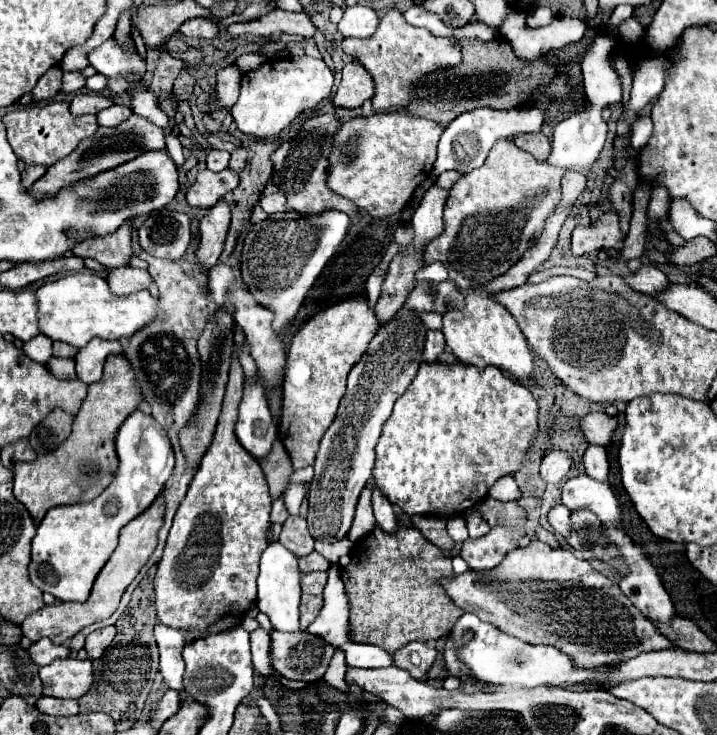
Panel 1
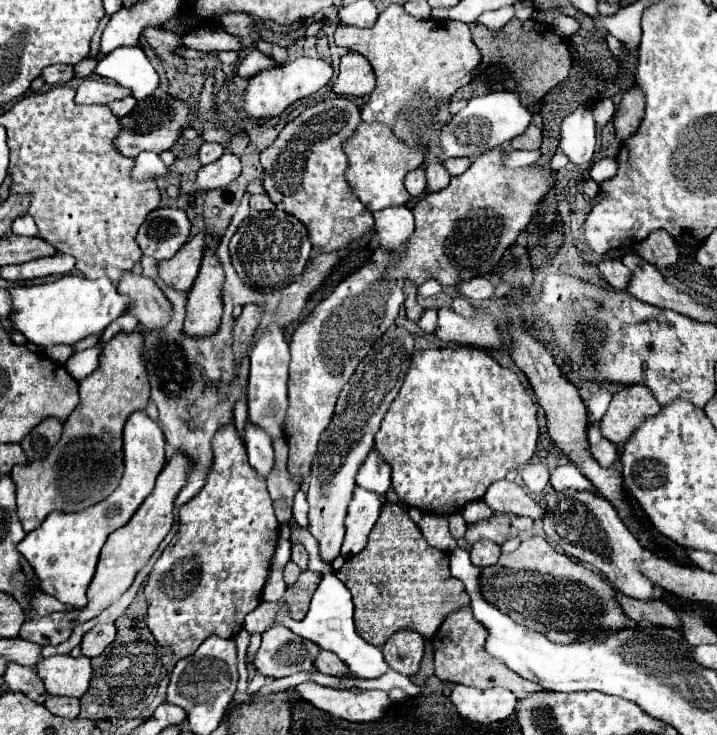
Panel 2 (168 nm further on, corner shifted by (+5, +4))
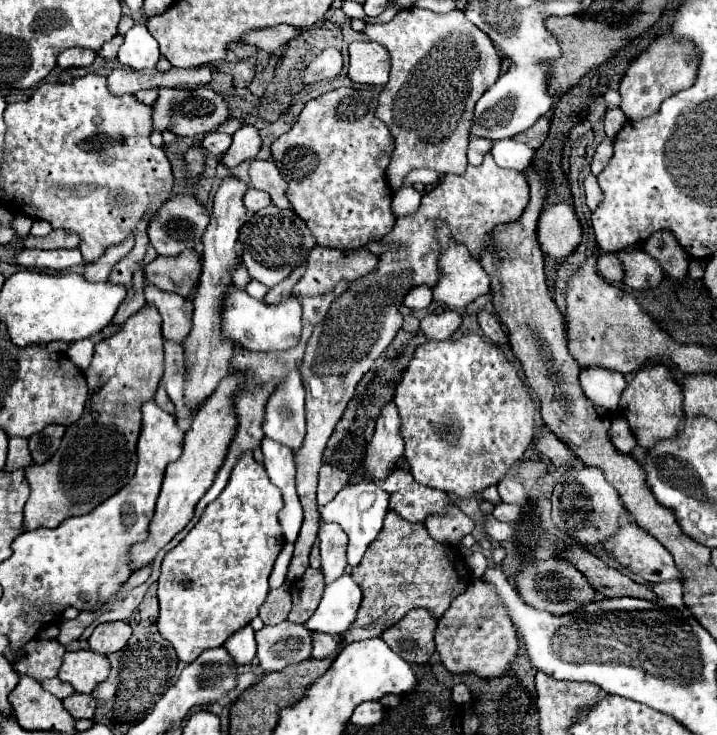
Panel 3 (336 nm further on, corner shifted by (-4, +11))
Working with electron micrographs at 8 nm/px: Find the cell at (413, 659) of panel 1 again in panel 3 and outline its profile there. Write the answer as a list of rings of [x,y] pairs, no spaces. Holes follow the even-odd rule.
[[[415,609],[415,611],[409,611],[397,625],[389,627],[381,635],[381,639],[385,639],[387,645],[407,663],[427,663],[435,653],[435,641],[433,641],[435,627],[437,627],[437,621],[431,617],[431,613],[427,613],[425,609]]]

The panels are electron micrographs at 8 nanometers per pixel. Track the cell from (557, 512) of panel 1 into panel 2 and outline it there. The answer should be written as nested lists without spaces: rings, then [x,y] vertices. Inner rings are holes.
[[[498,480],[492,486],[488,486],[484,502],[494,512],[530,516],[534,520],[544,518],[546,514],[546,510],[542,510],[528,494],[524,494],[516,482],[508,482],[508,480]]]

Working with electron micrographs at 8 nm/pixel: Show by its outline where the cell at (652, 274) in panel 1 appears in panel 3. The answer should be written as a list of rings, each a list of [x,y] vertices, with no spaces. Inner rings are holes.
[[[603,253],[597,261],[597,267],[599,267],[599,275],[605,277],[607,281],[613,281],[613,283],[621,283],[621,279],[625,275],[621,261],[617,259],[615,253]]]

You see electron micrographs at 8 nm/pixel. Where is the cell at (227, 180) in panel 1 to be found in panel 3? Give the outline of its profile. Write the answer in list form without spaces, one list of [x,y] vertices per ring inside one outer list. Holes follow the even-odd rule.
[[[243,125],[239,131],[235,131],[233,143],[227,149],[227,153],[221,157],[221,163],[229,169],[237,167],[239,163],[253,159],[259,153],[259,147],[261,147],[261,137],[257,129],[251,125]]]

